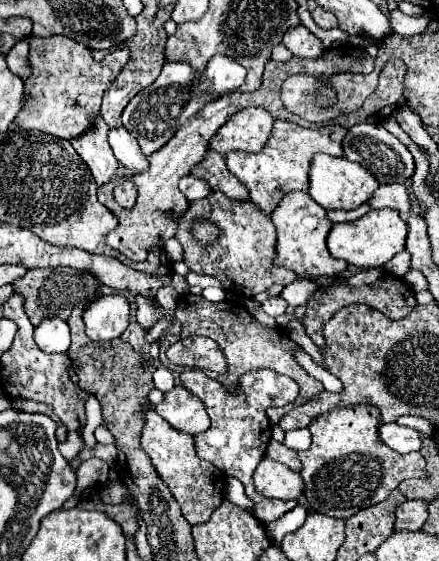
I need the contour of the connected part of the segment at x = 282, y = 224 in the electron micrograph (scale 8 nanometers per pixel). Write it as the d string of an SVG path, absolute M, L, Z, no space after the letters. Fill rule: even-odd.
M288 192L282 196L280 204L272 212L272 222L276 226L276 256L274 262L298 276L338 276L346 270L346 262L334 258L326 248L326 236L332 222L324 208L320 208L308 192Z

